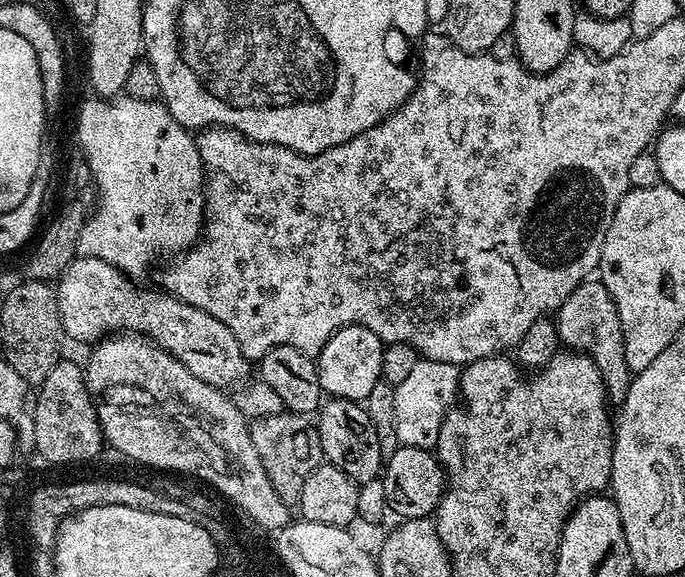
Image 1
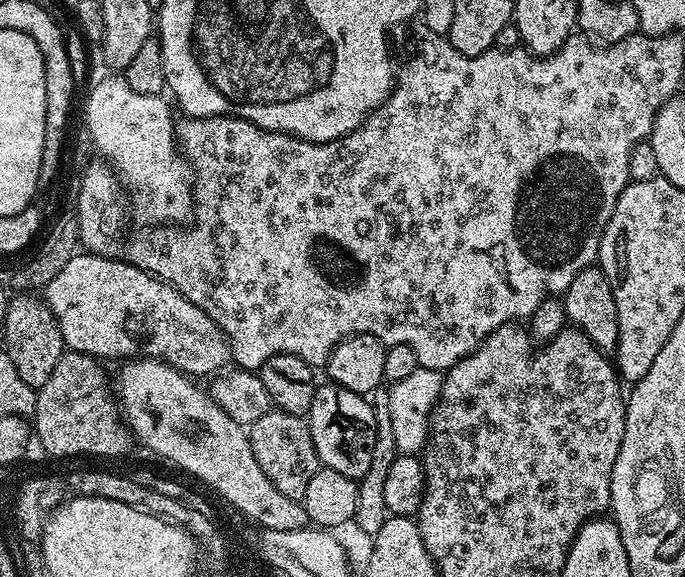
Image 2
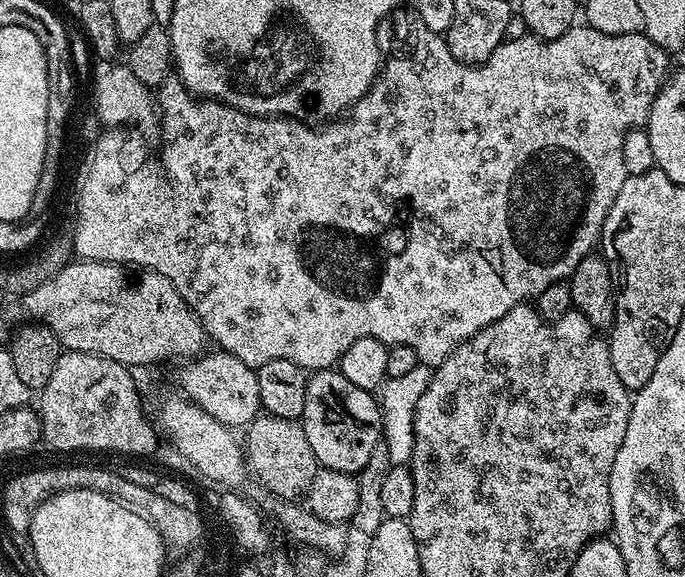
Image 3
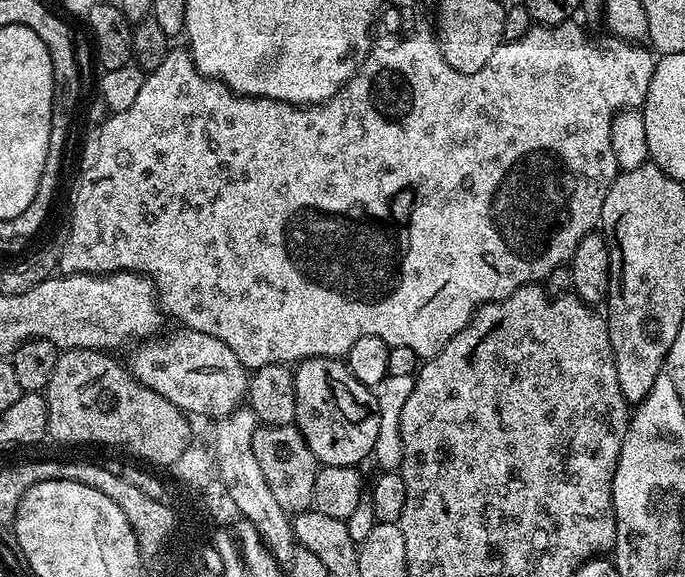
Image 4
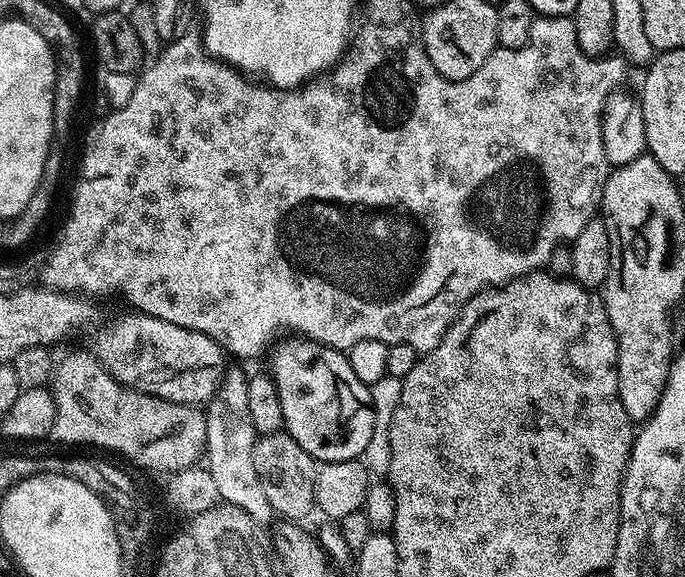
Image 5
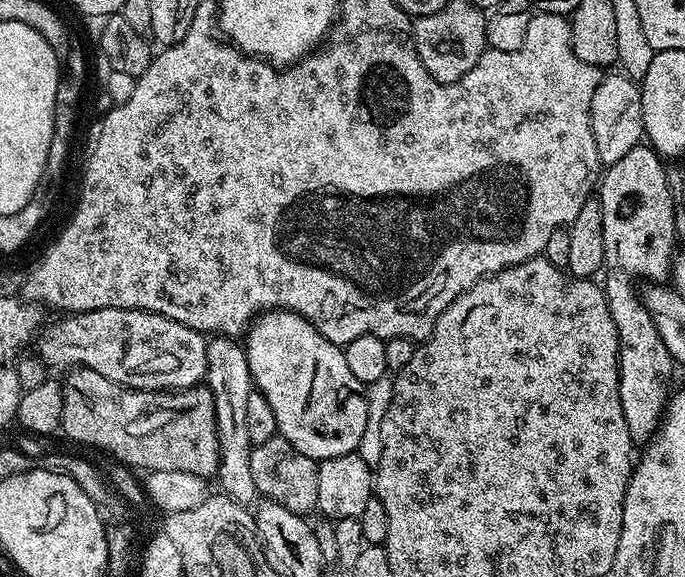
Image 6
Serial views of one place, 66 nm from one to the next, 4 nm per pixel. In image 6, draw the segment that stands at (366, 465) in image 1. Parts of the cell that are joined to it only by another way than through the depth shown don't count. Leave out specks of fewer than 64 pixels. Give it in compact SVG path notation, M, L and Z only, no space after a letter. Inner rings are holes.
M274 308L260 313L252 321L246 333L246 351L255 391L261 392L270 402L274 418L278 418L278 433L290 442L290 446L294 446L294 450L302 450L302 454L319 462L359 449L362 434L366 431L368 397L366 386L358 382L350 371L341 345L327 340L305 316L284 308Z

